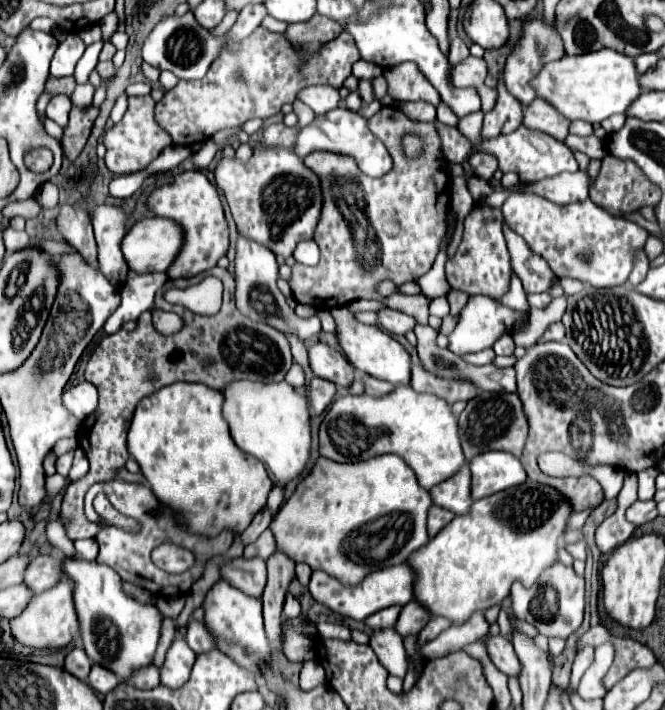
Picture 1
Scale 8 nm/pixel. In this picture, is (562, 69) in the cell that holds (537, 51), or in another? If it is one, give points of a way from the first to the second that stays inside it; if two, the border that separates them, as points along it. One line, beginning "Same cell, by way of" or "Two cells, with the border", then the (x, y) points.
Two cells, with the border (538, 97), (536, 89), (533, 88), (532, 81), (536, 79), (539, 72), (547, 64), (556, 62), (565, 55)

